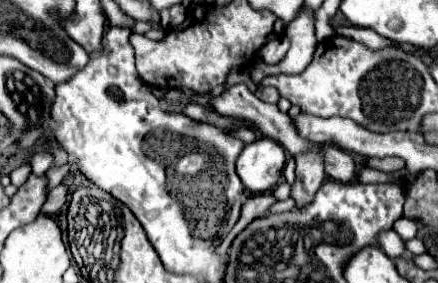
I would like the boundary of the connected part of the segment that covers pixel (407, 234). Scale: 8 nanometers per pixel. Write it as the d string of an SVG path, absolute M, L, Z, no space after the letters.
M399 218L393 226L393 230L403 238L403 240L411 240L417 236L417 224L409 218Z

